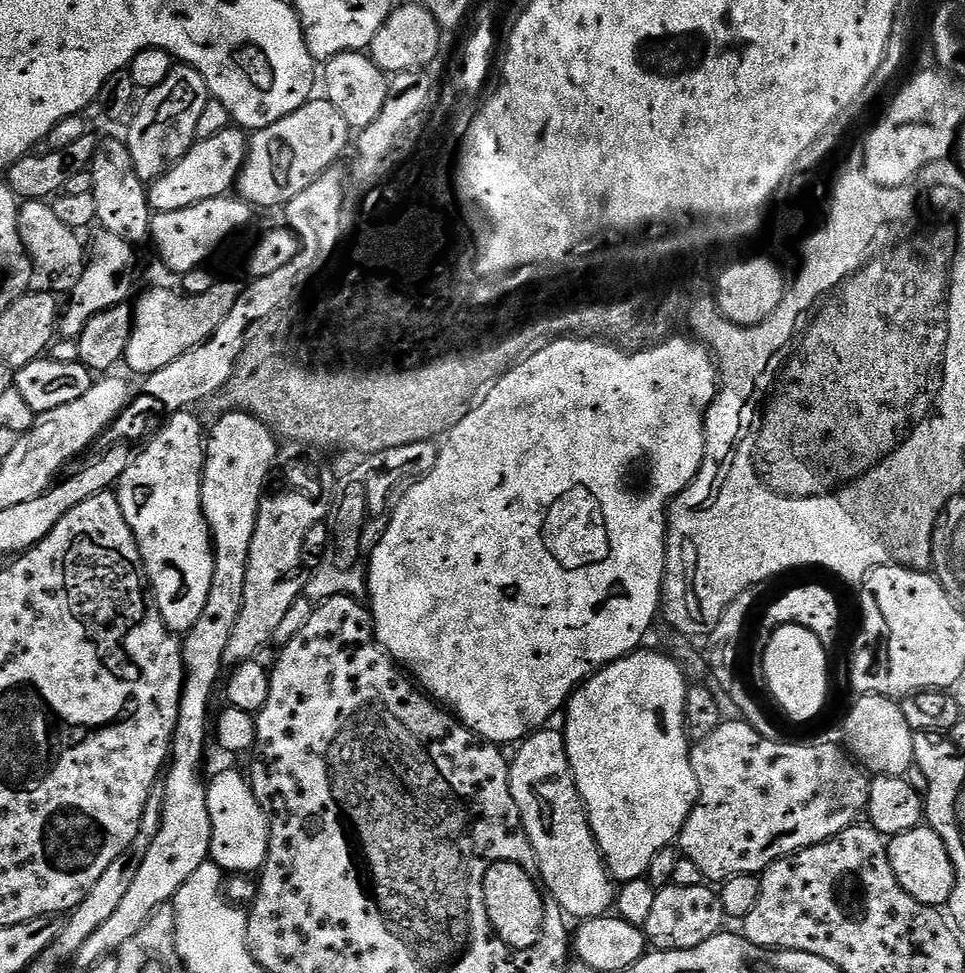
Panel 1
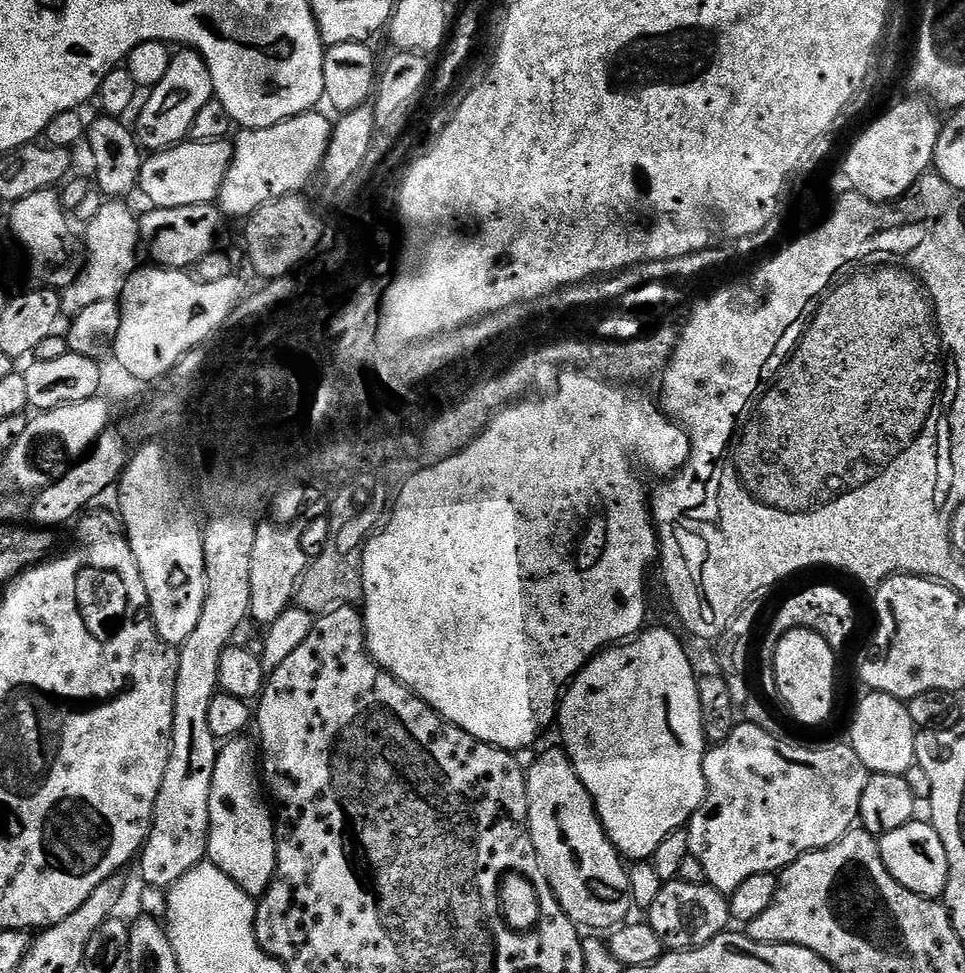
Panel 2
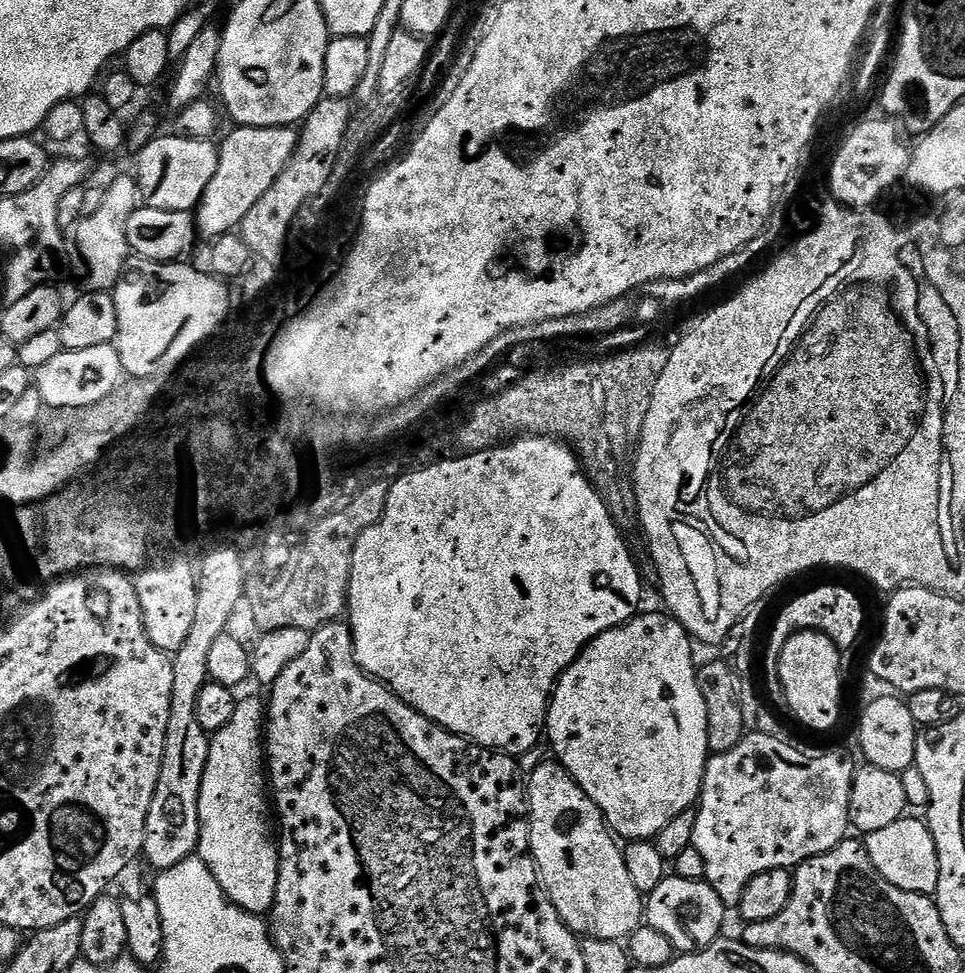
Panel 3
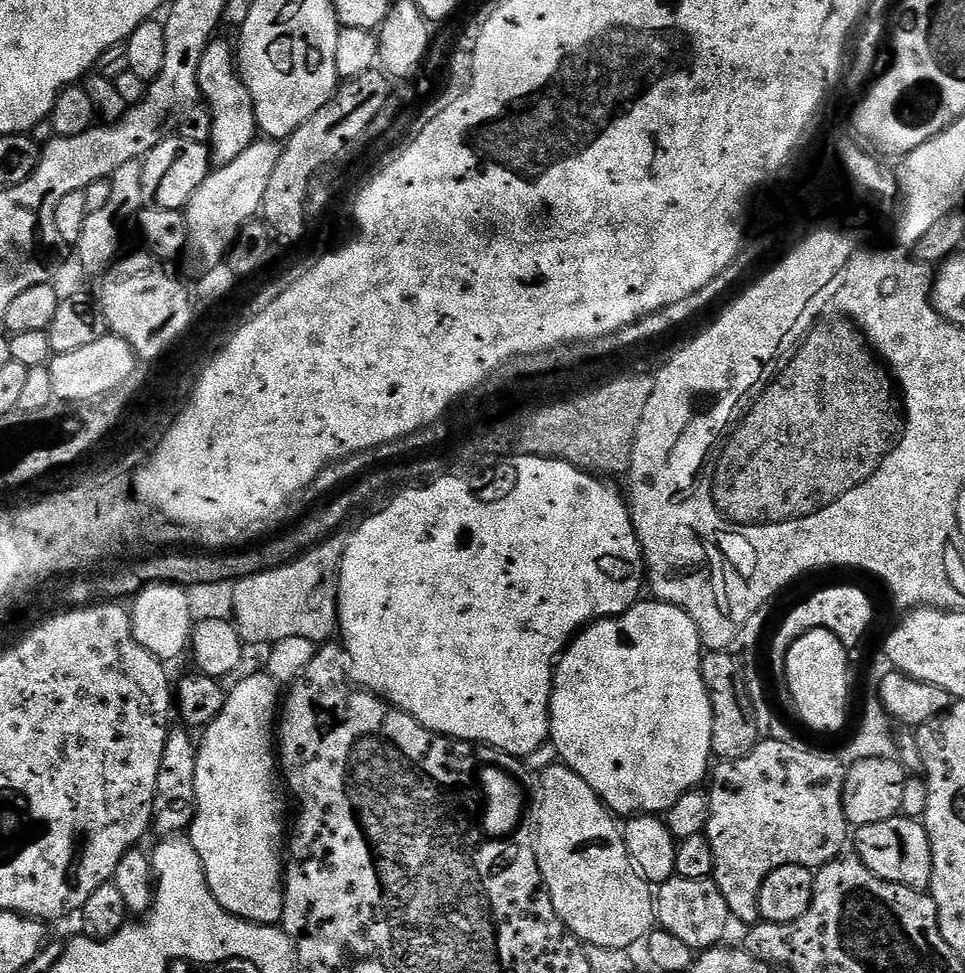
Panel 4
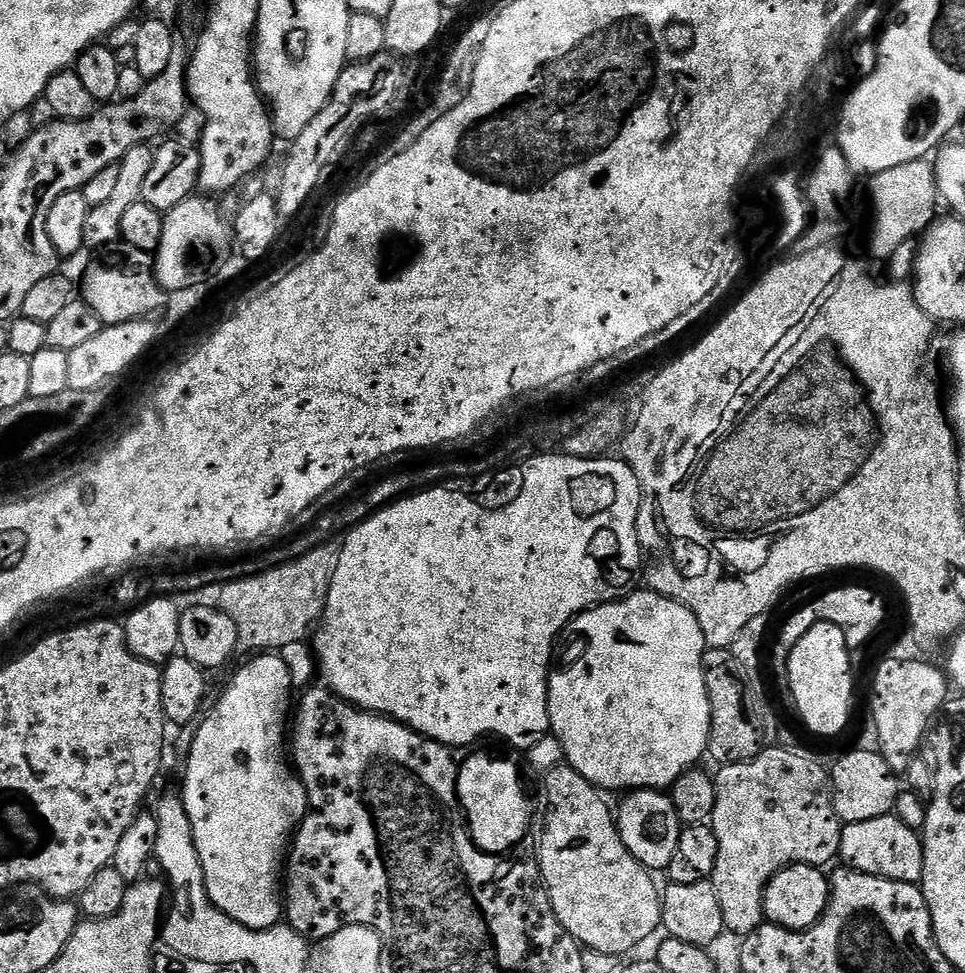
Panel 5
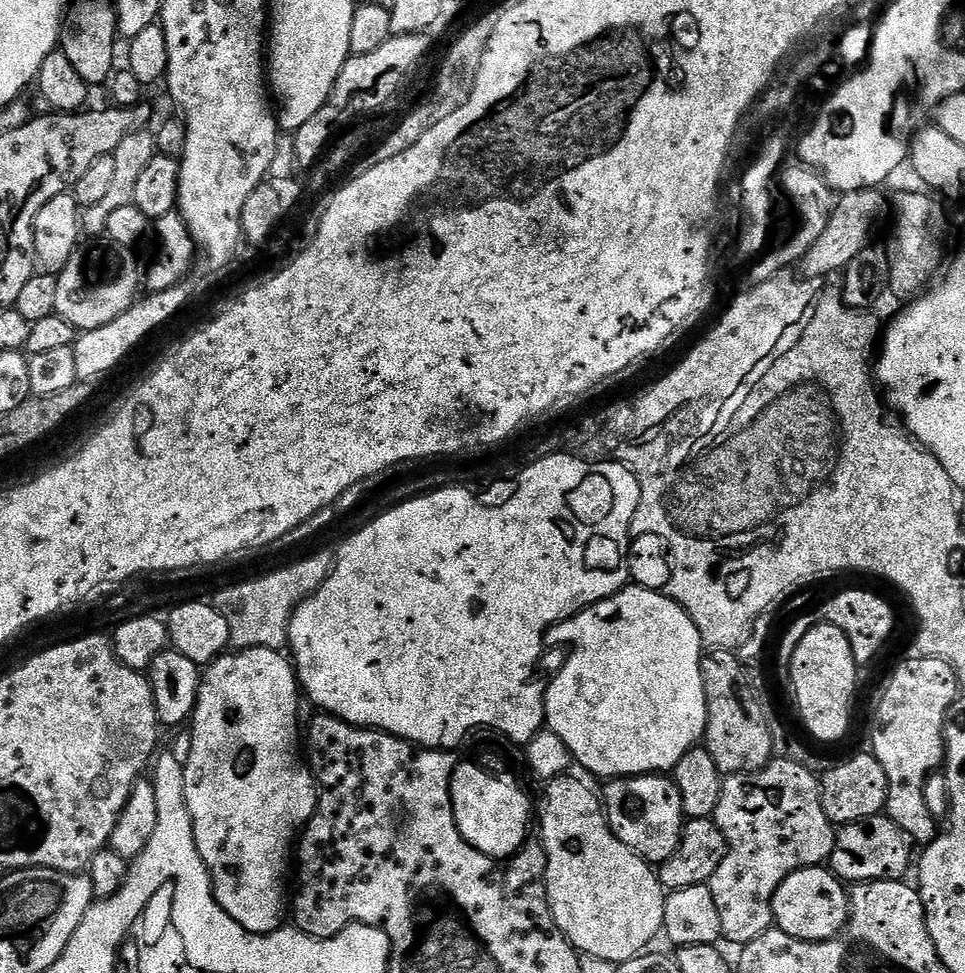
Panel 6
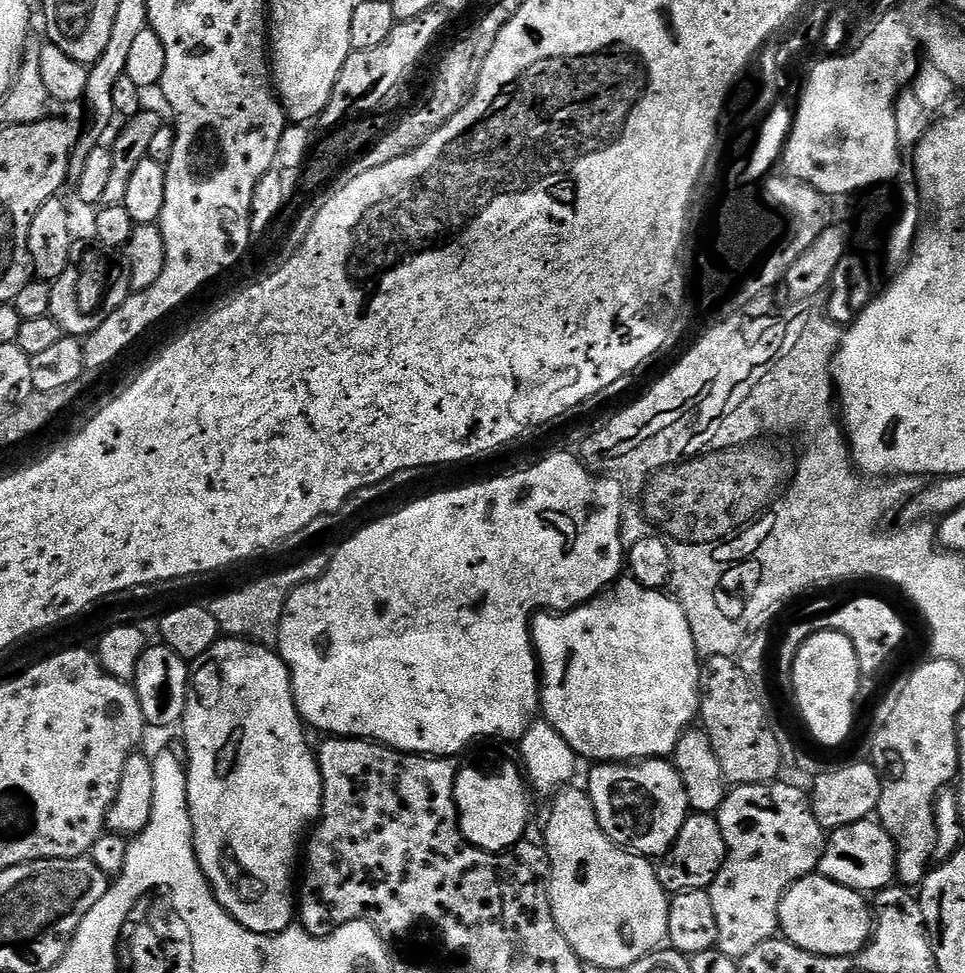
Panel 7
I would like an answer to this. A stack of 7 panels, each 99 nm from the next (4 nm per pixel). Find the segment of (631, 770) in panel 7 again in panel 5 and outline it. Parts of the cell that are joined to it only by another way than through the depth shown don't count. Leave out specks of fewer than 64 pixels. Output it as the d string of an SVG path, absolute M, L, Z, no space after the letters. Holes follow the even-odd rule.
M641 788L629 791L621 800L624 801L620 804L620 812L618 808L614 819L626 850L630 850L630 854L644 868L666 870L670 866L674 849L678 847L678 838L682 831L682 825L672 805L671 795L660 790Z

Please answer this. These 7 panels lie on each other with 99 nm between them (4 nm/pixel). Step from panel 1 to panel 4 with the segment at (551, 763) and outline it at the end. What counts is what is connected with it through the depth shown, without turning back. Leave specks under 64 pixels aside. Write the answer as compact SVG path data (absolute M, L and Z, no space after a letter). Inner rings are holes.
M563 762L551 764L544 772L539 773L540 780L540 804L538 800L538 819L534 824L534 835L536 837L536 857L538 858L538 866L540 873L544 879L544 885L548 887L550 898L554 902L554 910L562 918L562 922L568 931L572 932L588 946L602 946L603 948L623 948L631 949L631 944L636 944L645 939L648 933L653 931L656 924L656 905L654 903L654 888L649 884L643 876L636 870L636 865L632 863L630 854L626 850L626 842L621 825L618 823L617 817L609 812L608 807L604 805L598 793L596 793L589 784L581 778L572 768Z

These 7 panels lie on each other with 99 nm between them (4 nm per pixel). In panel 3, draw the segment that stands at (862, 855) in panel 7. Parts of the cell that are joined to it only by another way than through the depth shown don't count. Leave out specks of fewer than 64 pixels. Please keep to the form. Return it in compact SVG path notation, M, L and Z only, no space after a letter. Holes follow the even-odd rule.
M905 818L893 822L883 830L874 830L863 837L866 850L870 854L870 862L874 862L874 870L886 878L898 890L917 892L923 896L932 896L938 886L938 850L934 846L932 831L923 819Z

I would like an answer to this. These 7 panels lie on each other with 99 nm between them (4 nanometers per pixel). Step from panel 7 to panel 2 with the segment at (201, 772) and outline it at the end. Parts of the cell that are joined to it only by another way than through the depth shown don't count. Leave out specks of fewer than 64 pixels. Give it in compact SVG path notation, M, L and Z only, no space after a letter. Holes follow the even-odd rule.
M233 738L217 751L214 766L214 782L210 782L210 826L208 827L208 855L207 859L226 878L230 878L246 894L254 898L263 896L264 891L276 873L276 822L273 809L266 799L265 789L262 787L262 776L258 771L258 752L245 738Z

